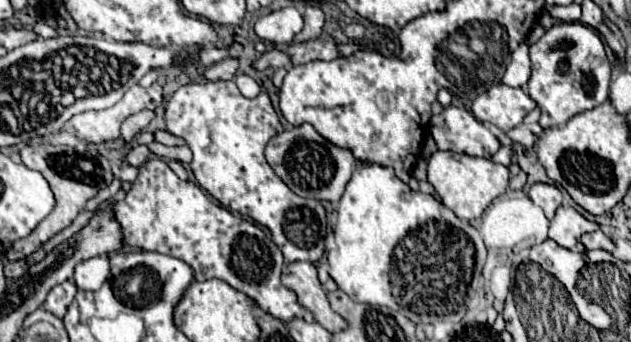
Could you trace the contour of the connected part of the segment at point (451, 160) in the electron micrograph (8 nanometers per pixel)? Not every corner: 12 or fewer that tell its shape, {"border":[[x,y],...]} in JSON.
{"border":[[436,151],[428,181],[458,219],[508,191],[508,167]]}

